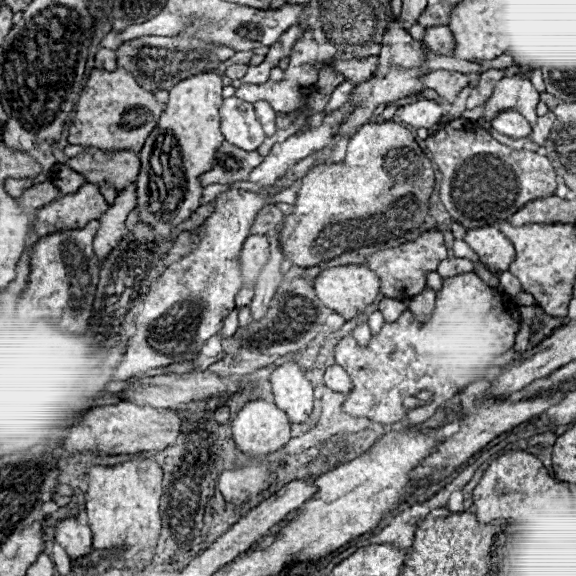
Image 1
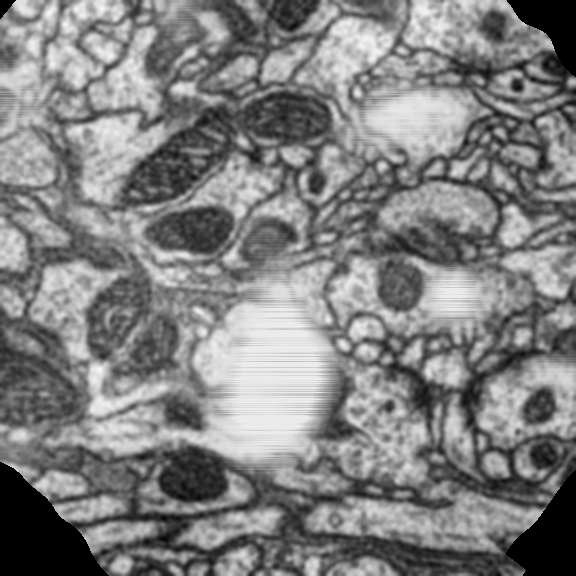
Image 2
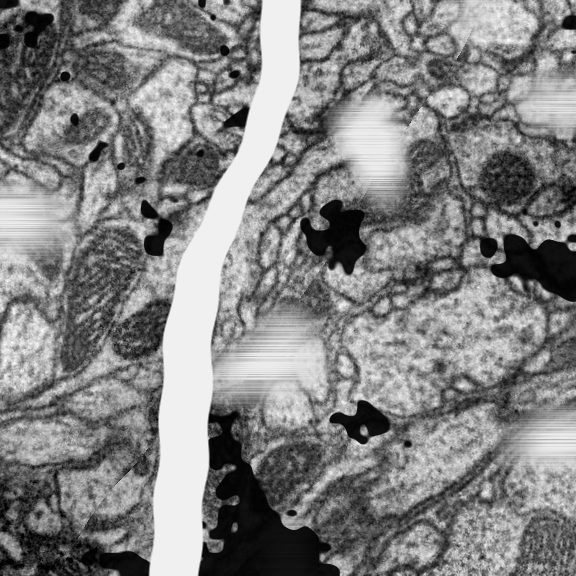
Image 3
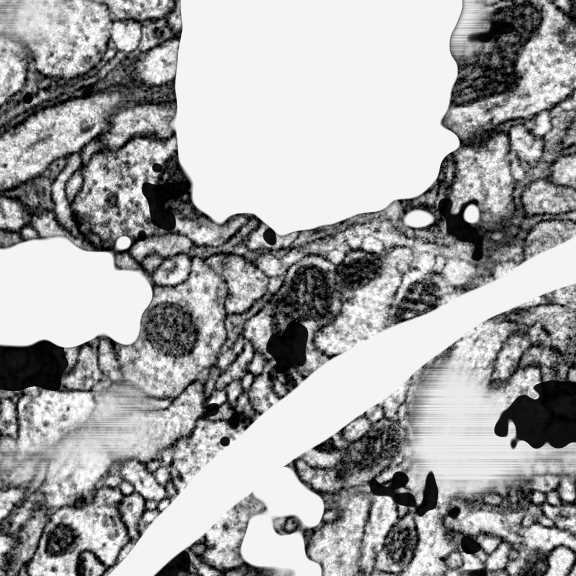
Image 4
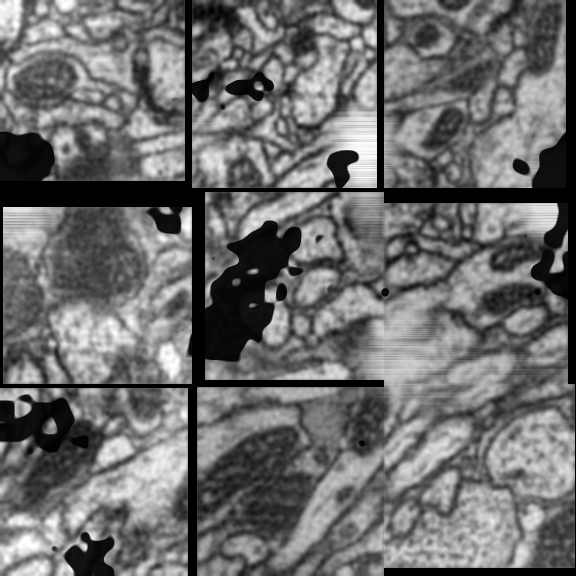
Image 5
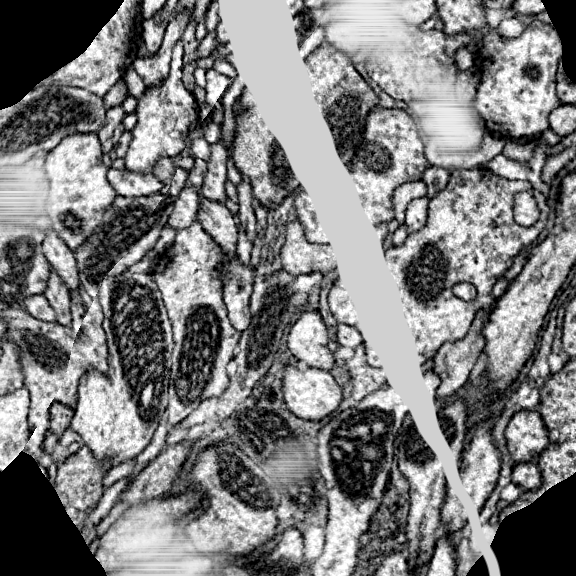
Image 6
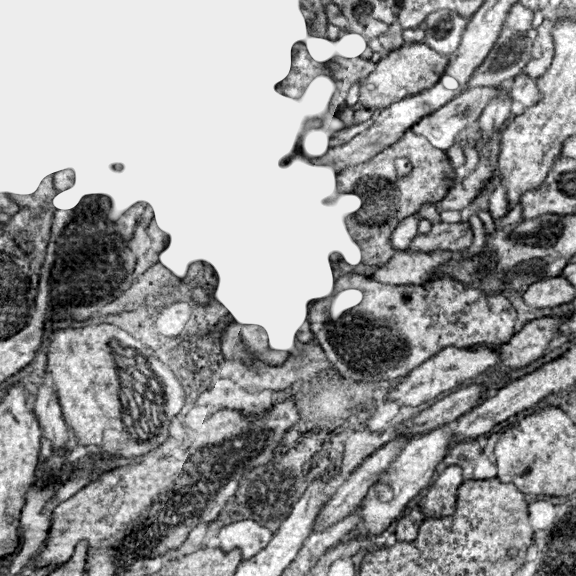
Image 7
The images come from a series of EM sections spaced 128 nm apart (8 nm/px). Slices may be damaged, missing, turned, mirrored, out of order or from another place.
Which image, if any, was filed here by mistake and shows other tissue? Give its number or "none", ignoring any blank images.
none

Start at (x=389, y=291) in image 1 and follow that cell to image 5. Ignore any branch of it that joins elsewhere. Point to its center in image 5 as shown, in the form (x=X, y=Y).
(x=371, y=216)

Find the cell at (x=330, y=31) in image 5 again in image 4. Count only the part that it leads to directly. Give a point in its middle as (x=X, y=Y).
(x=130, y=470)

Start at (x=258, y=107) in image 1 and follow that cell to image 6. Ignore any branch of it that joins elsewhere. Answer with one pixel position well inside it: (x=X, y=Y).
(x=164, y=168)

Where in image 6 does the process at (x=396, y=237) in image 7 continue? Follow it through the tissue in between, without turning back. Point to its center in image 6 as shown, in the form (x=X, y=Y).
(x=403, y=196)

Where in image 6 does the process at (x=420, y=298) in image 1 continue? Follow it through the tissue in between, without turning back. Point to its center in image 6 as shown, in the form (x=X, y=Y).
(x=435, y=179)

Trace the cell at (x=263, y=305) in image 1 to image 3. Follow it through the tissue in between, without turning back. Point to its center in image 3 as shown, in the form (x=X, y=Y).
(x=288, y=253)

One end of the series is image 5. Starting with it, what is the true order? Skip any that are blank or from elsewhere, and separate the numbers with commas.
5, 7, 4, 2, 6, 3, 1

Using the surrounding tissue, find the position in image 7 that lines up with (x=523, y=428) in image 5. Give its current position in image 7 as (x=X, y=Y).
(x=532, y=422)

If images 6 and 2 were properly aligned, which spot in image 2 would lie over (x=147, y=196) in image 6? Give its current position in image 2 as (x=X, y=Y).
(x=343, y=133)

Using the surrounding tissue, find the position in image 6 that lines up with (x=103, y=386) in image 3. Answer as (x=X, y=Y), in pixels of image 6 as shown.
(x=186, y=441)

